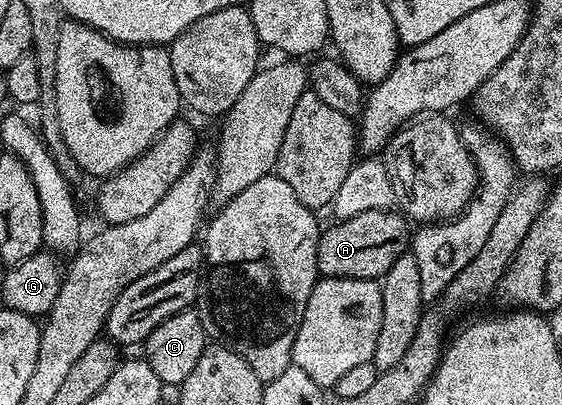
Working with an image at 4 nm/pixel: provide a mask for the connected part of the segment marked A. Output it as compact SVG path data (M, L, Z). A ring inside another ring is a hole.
M364 210L364 214L356 214L356 218L339 220L331 225L318 237L318 270L323 277L381 278L396 258L407 255L412 244L411 225L398 210Z

